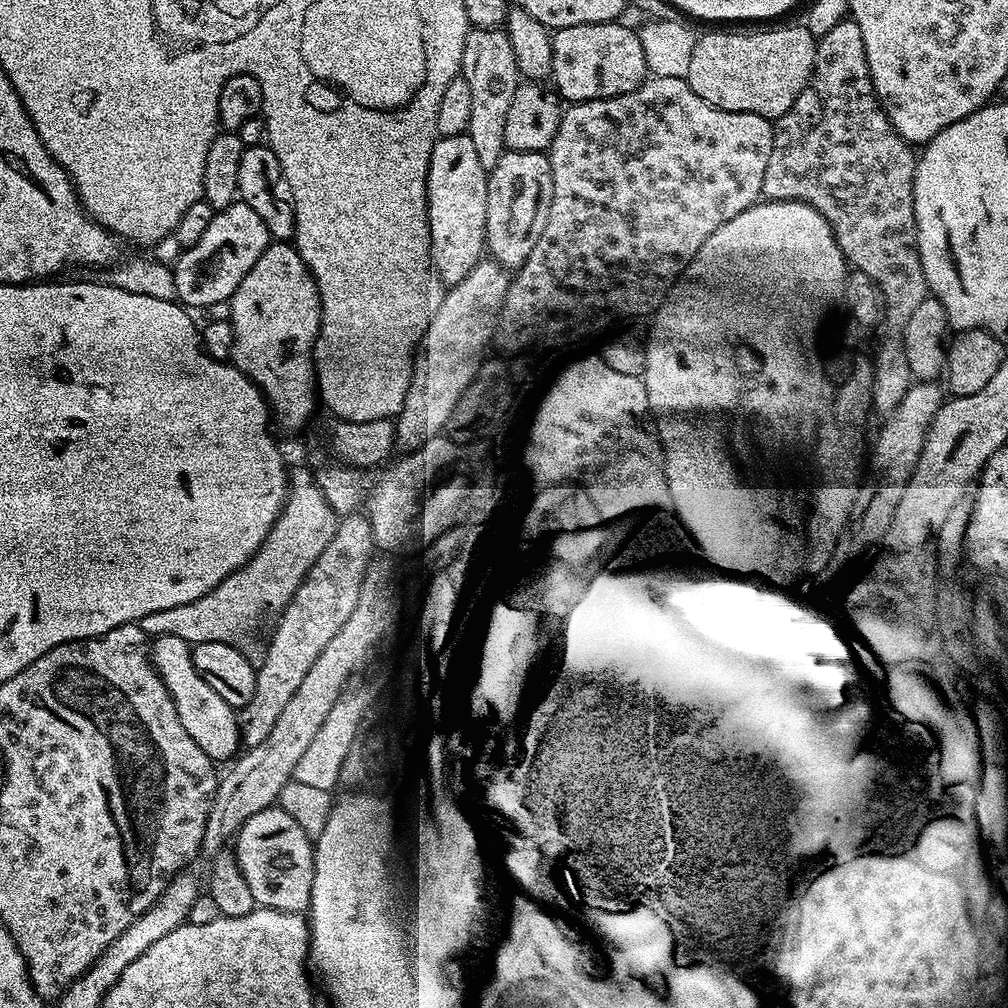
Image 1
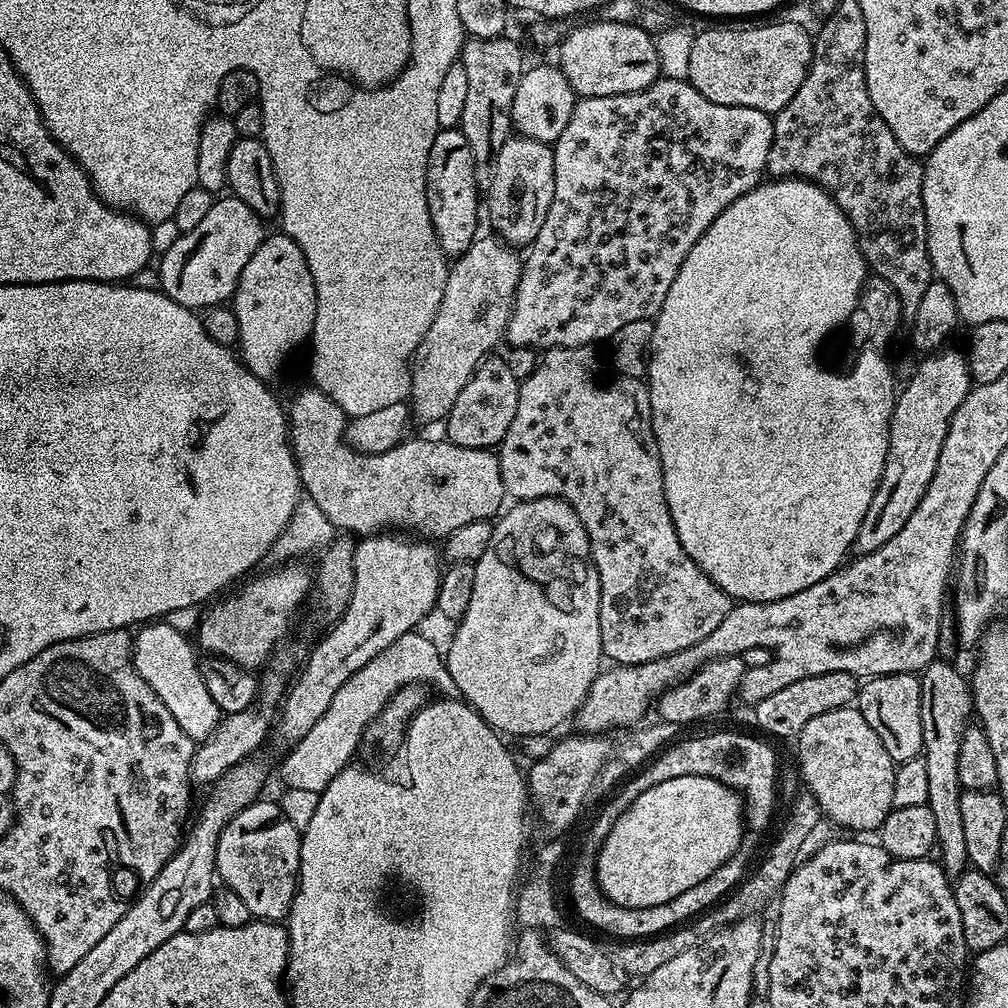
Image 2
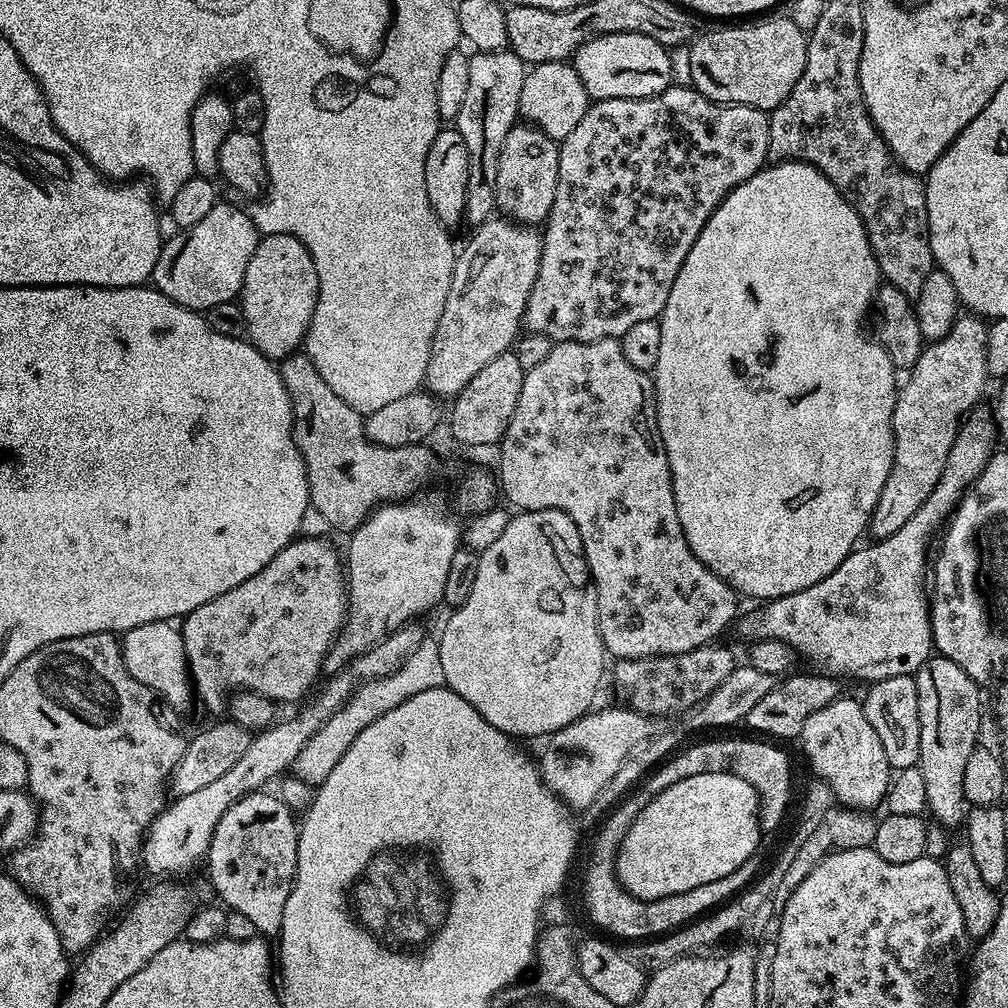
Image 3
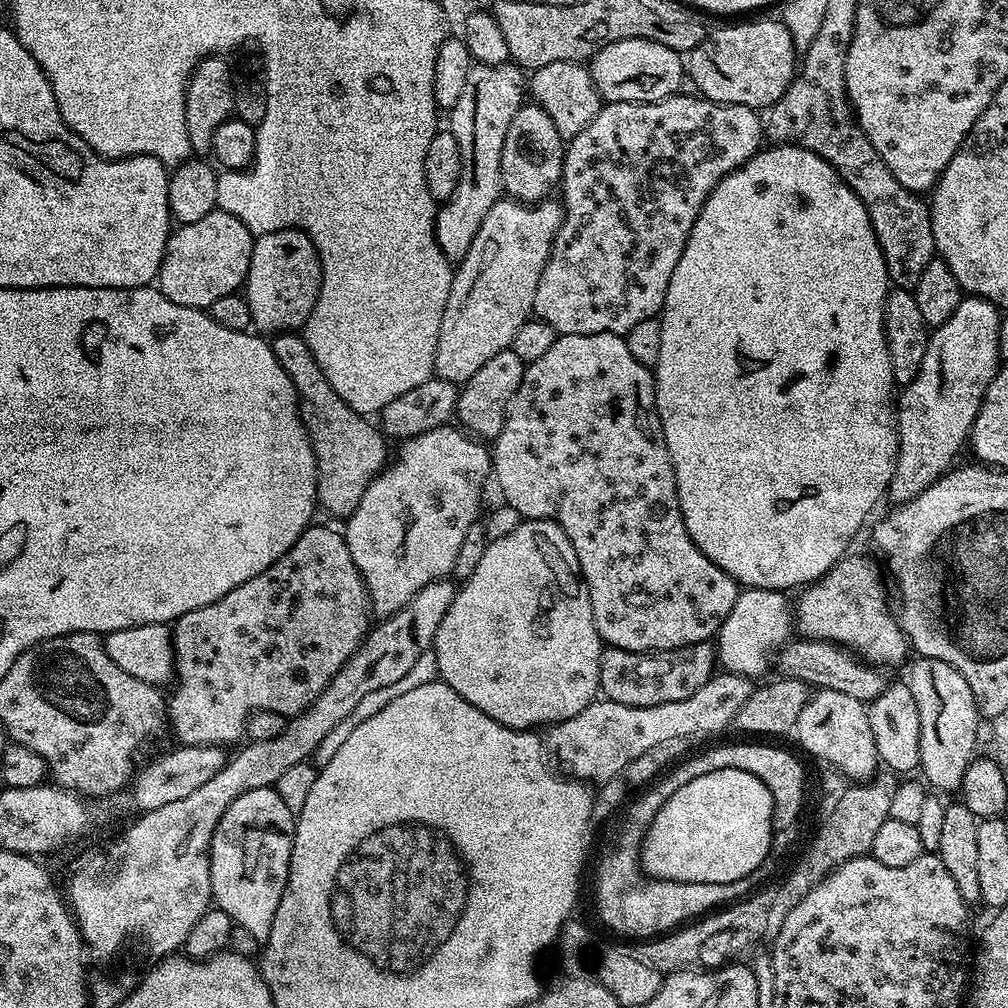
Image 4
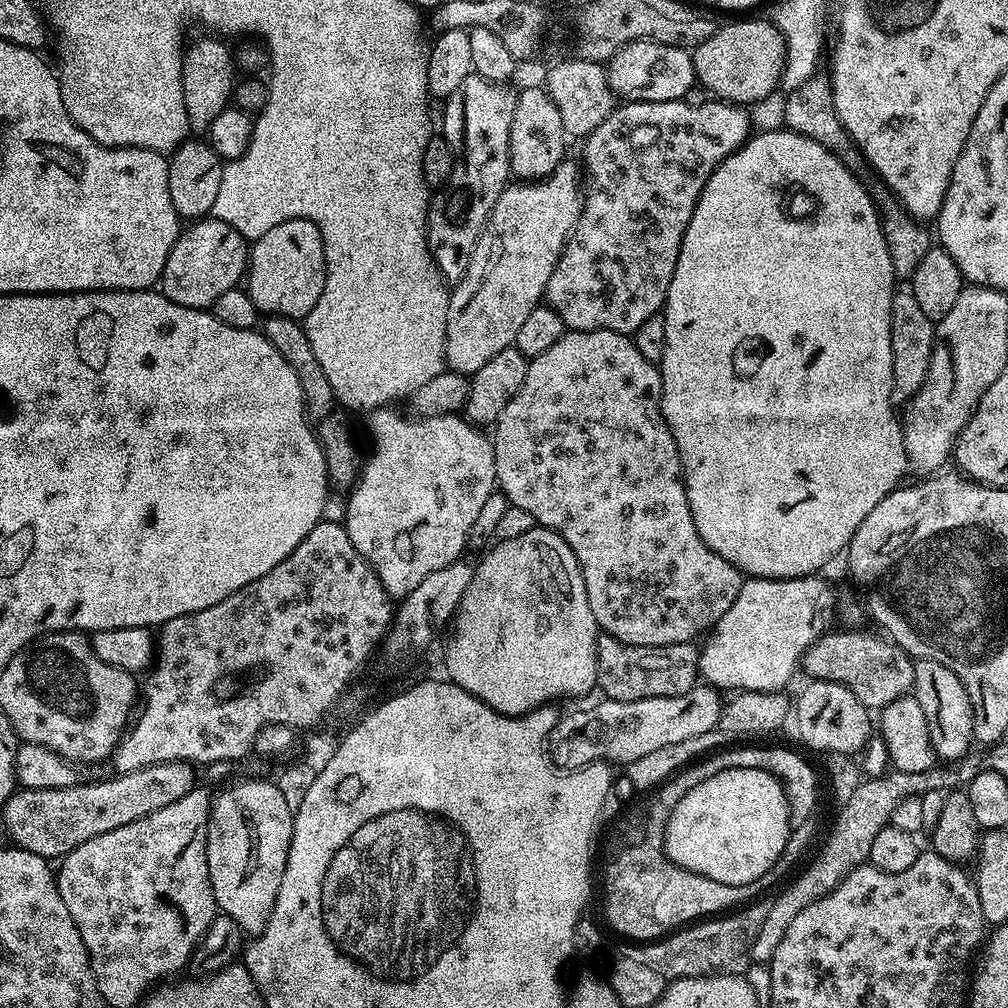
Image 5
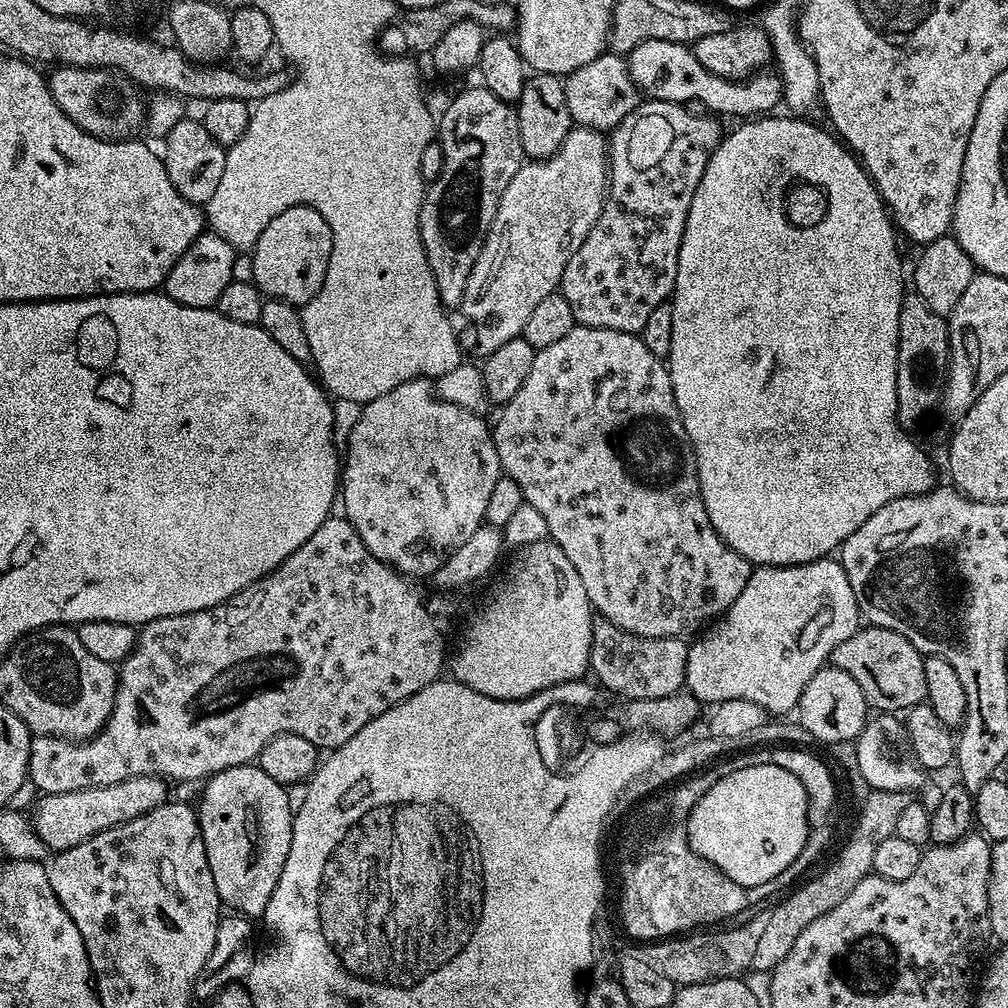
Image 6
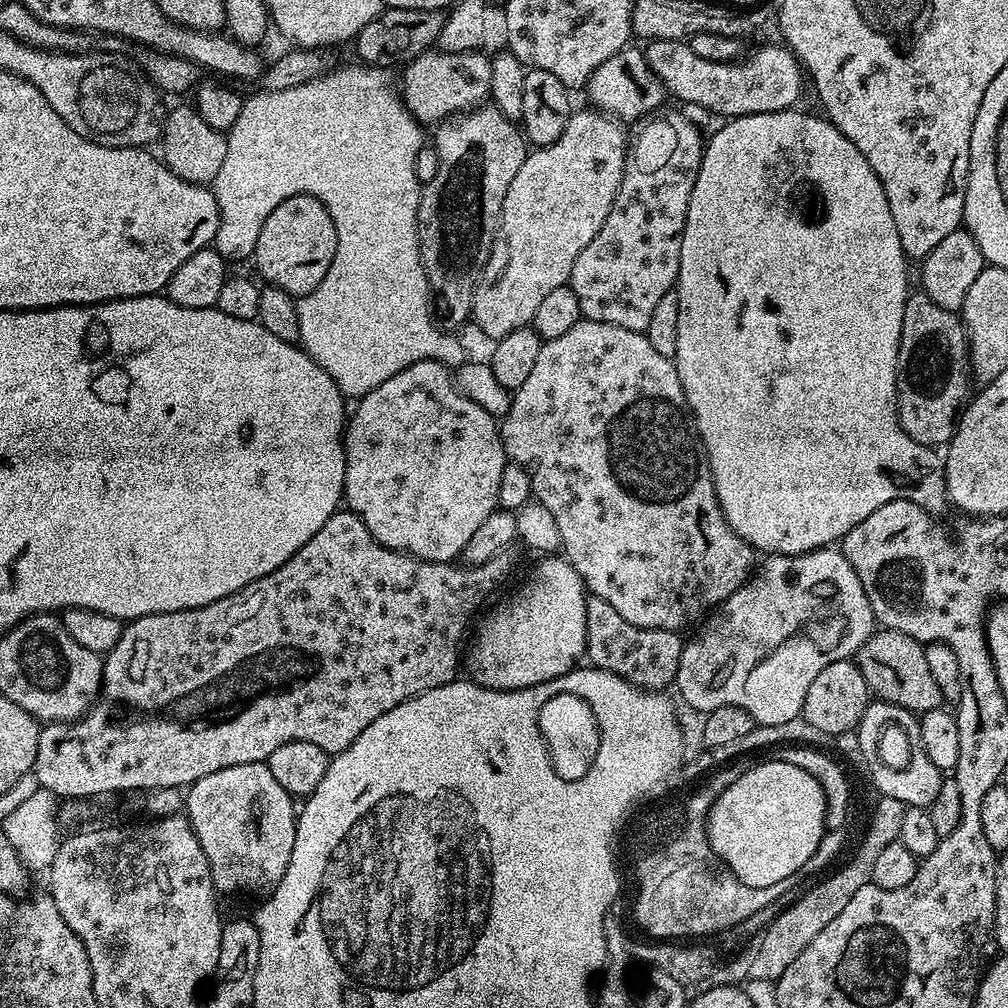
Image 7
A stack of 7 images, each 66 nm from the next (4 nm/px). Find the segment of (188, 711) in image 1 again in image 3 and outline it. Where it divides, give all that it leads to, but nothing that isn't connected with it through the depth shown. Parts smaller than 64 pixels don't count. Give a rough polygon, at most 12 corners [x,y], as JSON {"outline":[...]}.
{"outline":[[159,620],[123,633],[126,670],[173,713],[194,704],[184,633]]}

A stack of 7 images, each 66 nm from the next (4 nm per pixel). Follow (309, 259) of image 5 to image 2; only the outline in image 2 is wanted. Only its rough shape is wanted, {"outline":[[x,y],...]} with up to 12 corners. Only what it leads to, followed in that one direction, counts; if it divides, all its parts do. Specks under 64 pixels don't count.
{"outline":[[265,235],[230,306],[261,378],[305,347],[314,278],[298,242]]}

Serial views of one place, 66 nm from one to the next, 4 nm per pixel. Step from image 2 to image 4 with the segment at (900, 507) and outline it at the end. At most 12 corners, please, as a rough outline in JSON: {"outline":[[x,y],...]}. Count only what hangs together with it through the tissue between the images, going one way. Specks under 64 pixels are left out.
{"outline":[[965,295],[895,409],[887,499],[957,463],[1002,367],[1001,309]]}

